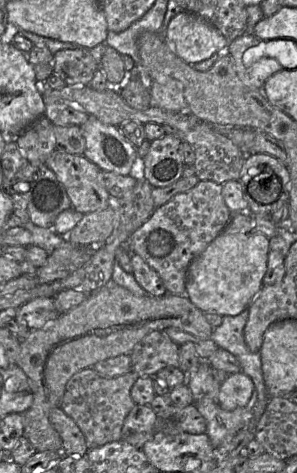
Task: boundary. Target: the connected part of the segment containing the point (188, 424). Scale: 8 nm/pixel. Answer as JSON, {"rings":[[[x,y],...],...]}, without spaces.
{"rings":[[[170,405],[156,415],[155,432],[166,435],[206,433],[206,420],[195,405]]]}

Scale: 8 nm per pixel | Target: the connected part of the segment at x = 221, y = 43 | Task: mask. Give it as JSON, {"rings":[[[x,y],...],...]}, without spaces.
{"rings":[[[182,11],[170,21],[166,30],[170,49],[188,64],[196,64],[227,48],[227,39],[203,18]]]}

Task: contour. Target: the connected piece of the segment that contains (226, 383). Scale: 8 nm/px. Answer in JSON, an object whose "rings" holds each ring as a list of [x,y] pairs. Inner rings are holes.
{"rings":[[[243,372],[232,373],[220,384],[217,403],[227,411],[244,408],[255,390],[253,381]]]}

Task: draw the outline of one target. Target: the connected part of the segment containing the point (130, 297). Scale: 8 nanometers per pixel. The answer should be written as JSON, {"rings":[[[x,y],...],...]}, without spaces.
{"rings":[[[110,280],[103,287],[89,294],[81,304],[60,314],[55,321],[46,327],[30,331],[20,341],[20,352],[15,363],[27,375],[34,395],[31,406],[22,413],[23,436],[31,442],[37,451],[50,450],[62,453],[62,440],[49,420],[49,413],[53,408],[60,407],[70,378],[77,372],[93,367],[100,361],[119,355],[129,355],[134,346],[148,333],[163,331],[167,328],[175,328],[203,340],[210,339],[213,332],[213,328],[205,318],[205,313],[197,308],[187,296],[171,294],[160,297],[137,296]]]}

